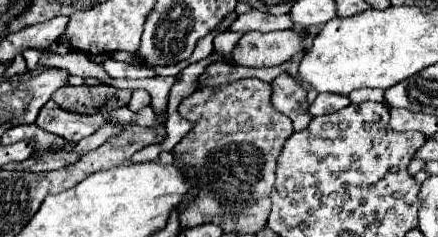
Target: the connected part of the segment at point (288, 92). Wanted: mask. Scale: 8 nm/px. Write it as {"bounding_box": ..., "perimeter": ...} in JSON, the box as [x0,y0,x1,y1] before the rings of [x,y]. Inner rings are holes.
{"bounding_box":[271,73,311,131],"perimeter":[[[281,73],[279,77],[275,77],[271,81],[271,89],[273,89],[271,95],[273,107],[293,121],[295,131],[305,129],[311,121],[309,105],[305,101],[307,91],[289,73]]]}

